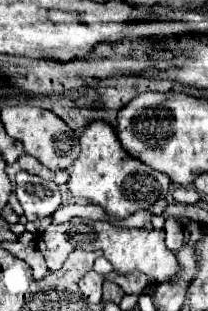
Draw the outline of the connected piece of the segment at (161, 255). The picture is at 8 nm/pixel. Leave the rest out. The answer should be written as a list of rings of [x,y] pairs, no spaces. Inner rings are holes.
[[[73,217],[61,225],[51,225],[37,237],[37,249],[43,253],[49,271],[61,269],[67,255],[75,249],[101,249],[105,259],[111,261],[115,273],[143,273],[151,283],[163,283],[177,275],[179,263],[175,253],[165,247],[165,233],[161,229],[121,229],[107,221],[91,221]]]

